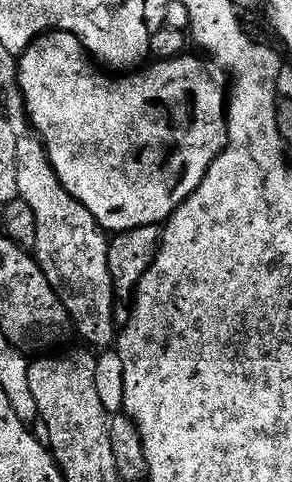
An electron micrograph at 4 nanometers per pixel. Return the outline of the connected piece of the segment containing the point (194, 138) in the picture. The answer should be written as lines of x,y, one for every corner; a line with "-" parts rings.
49,31
27,47
18,59
18,87
24,90
28,101
28,115
32,118
35,134
48,151
48,159
52,163
60,184
98,221
98,225
108,233
119,233
138,229
139,227
154,227
163,224
180,208
194,193
214,165
216,159
228,144
228,109
226,106
226,91
220,88
220,83
208,72
209,64
203,58
195,59
192,53
179,55
176,59
161,59
149,62
145,71
124,73
121,79
111,79
99,66
94,65
87,51
69,31

